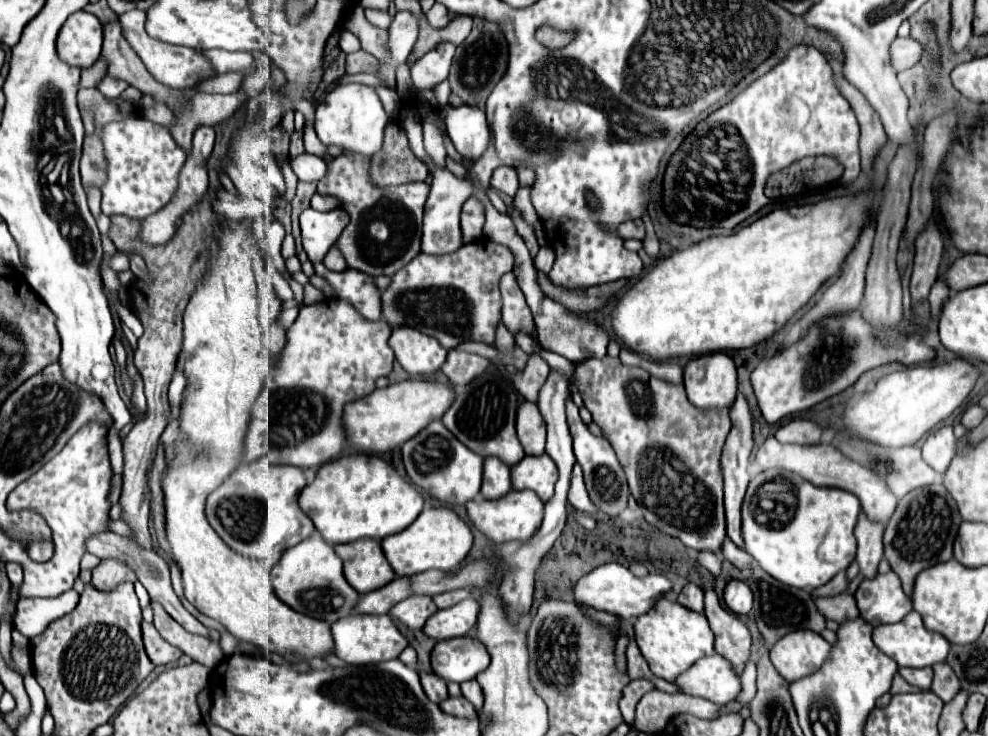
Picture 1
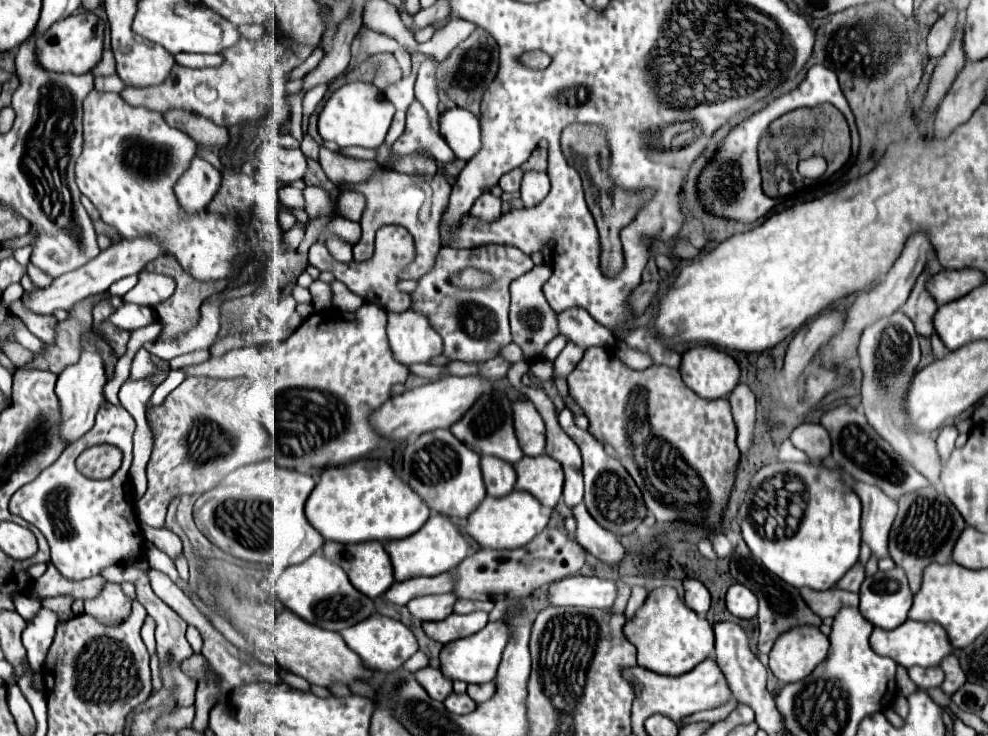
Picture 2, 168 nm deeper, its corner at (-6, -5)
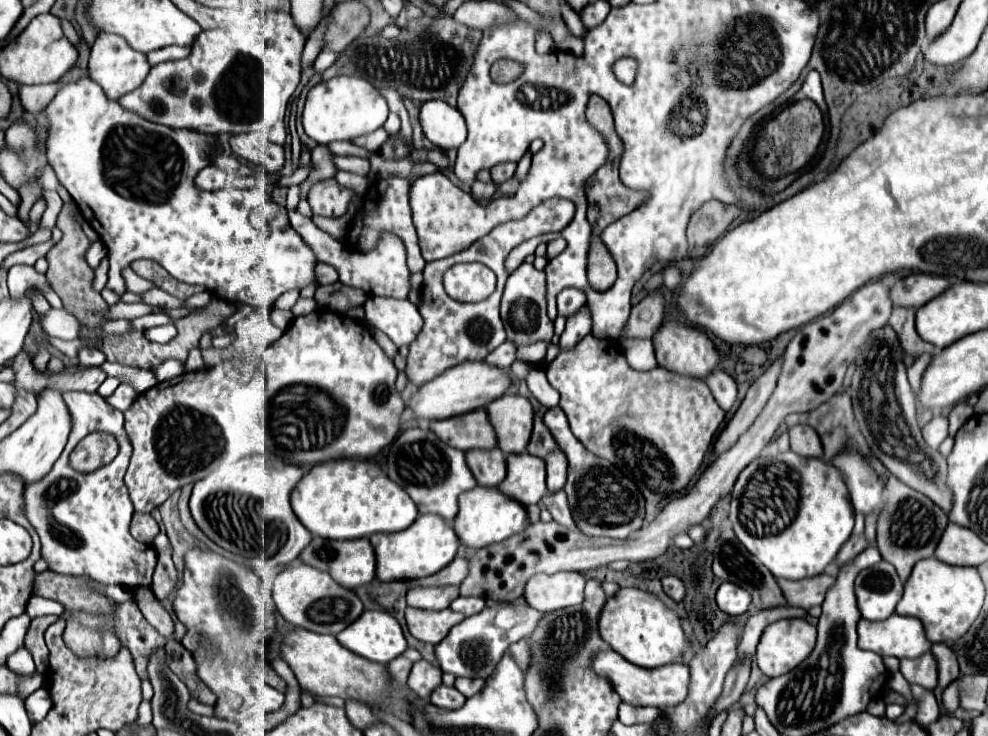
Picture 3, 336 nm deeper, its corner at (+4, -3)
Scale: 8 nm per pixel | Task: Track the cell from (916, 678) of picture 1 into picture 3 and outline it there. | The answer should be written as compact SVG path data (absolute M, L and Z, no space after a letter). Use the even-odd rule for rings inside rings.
M931 652L913 660L901 660L901 674L909 684L919 684L929 690L937 686L937 664Z

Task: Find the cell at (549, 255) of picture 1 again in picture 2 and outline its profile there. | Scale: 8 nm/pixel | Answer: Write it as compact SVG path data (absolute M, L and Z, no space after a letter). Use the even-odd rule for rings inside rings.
M547 264L533 266L533 270L519 276L509 288L511 298L509 321L511 332L513 332L513 342L521 348L526 359L540 356L543 348L547 346L547 342L559 334L557 316L543 296L543 284L549 280L549 276L551 276L551 266L547 266Z

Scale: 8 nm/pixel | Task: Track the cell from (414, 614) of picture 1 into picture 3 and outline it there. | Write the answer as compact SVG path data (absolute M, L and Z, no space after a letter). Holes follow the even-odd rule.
M441 586L441 588L411 588L407 592L407 606L421 610L443 610L459 596L457 586Z

